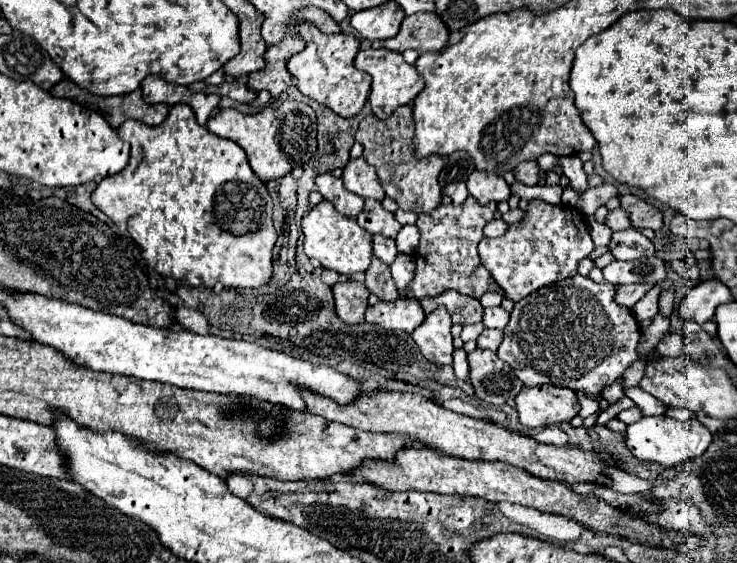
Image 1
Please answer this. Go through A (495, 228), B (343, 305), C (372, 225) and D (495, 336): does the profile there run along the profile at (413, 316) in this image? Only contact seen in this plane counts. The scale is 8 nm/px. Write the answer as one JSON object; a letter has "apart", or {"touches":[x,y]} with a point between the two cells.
{"A":"apart","B":{"touches":[364,313]},"C":"apart","D":"apart"}

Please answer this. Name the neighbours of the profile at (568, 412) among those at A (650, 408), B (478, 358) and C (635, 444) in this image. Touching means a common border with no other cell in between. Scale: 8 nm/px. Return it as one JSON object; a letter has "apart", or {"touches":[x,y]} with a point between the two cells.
{"A":"apart","B":{"touches":[517,395]},"C":"apart"}

